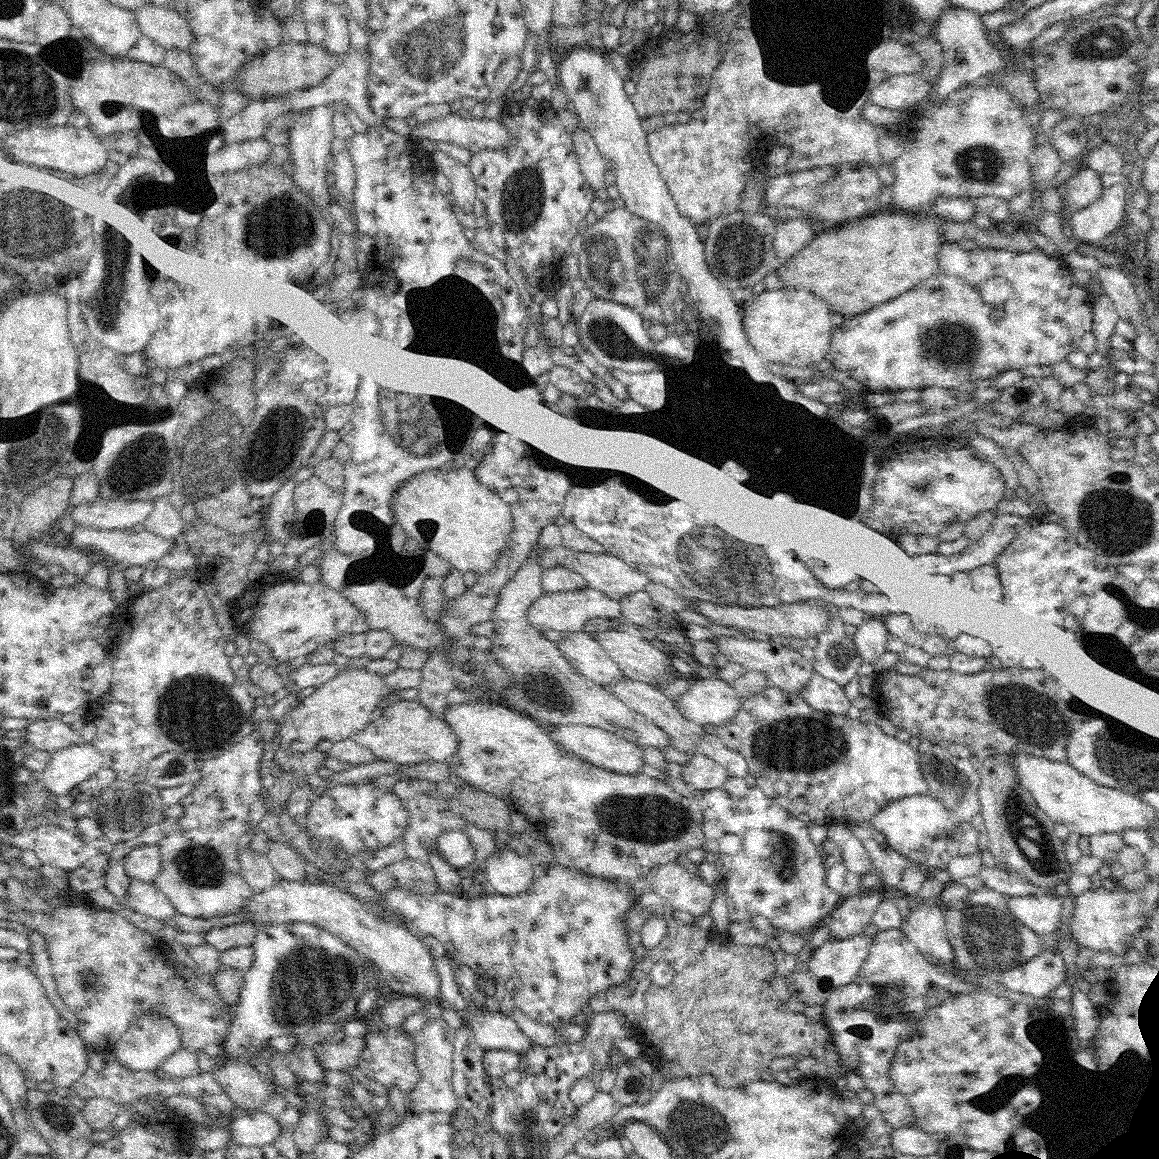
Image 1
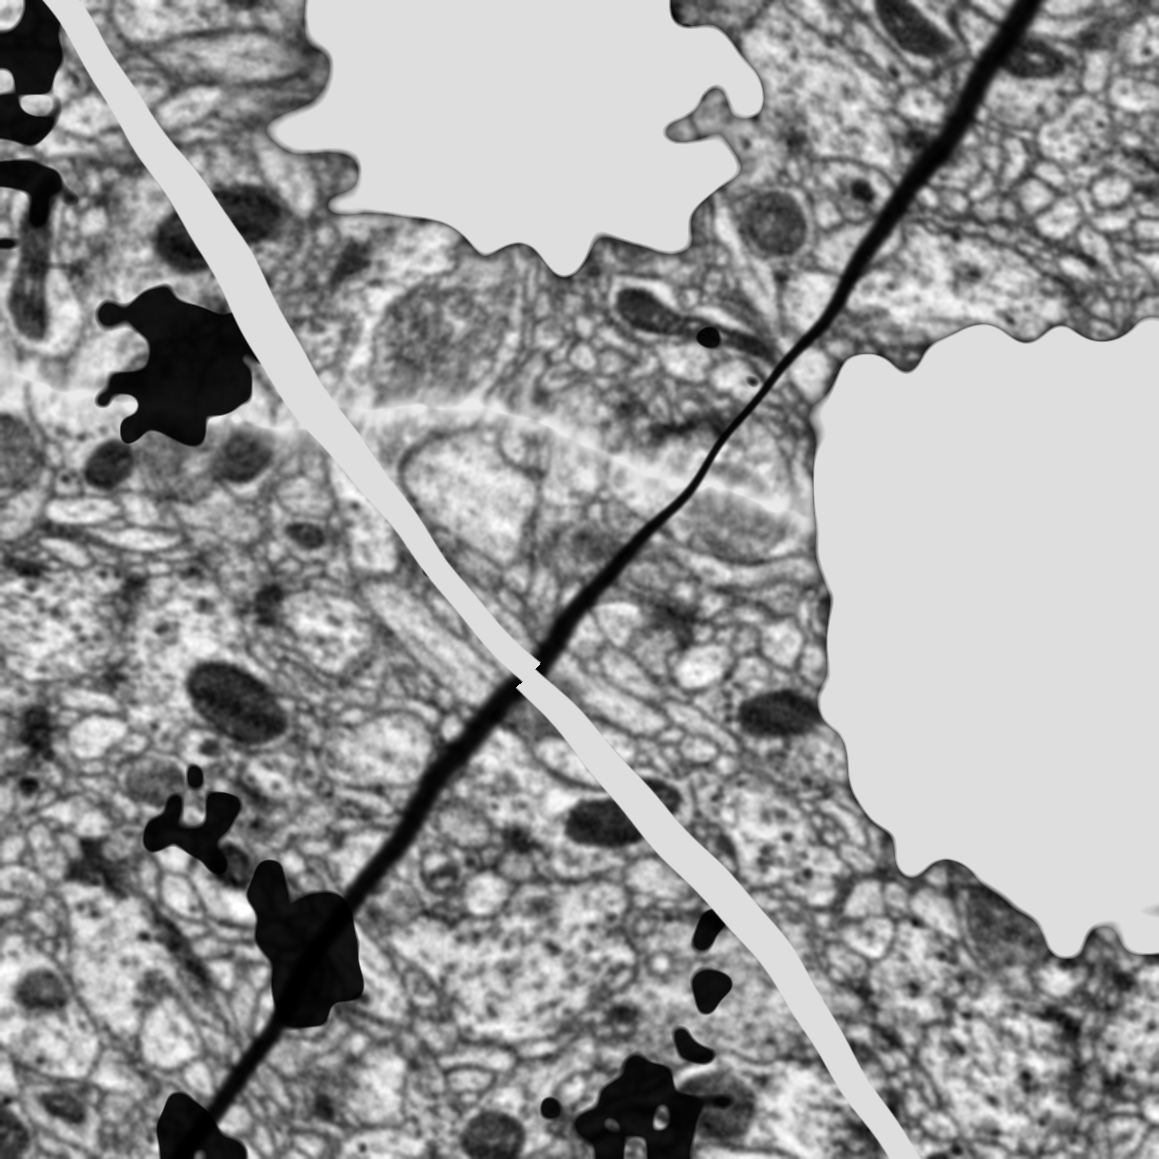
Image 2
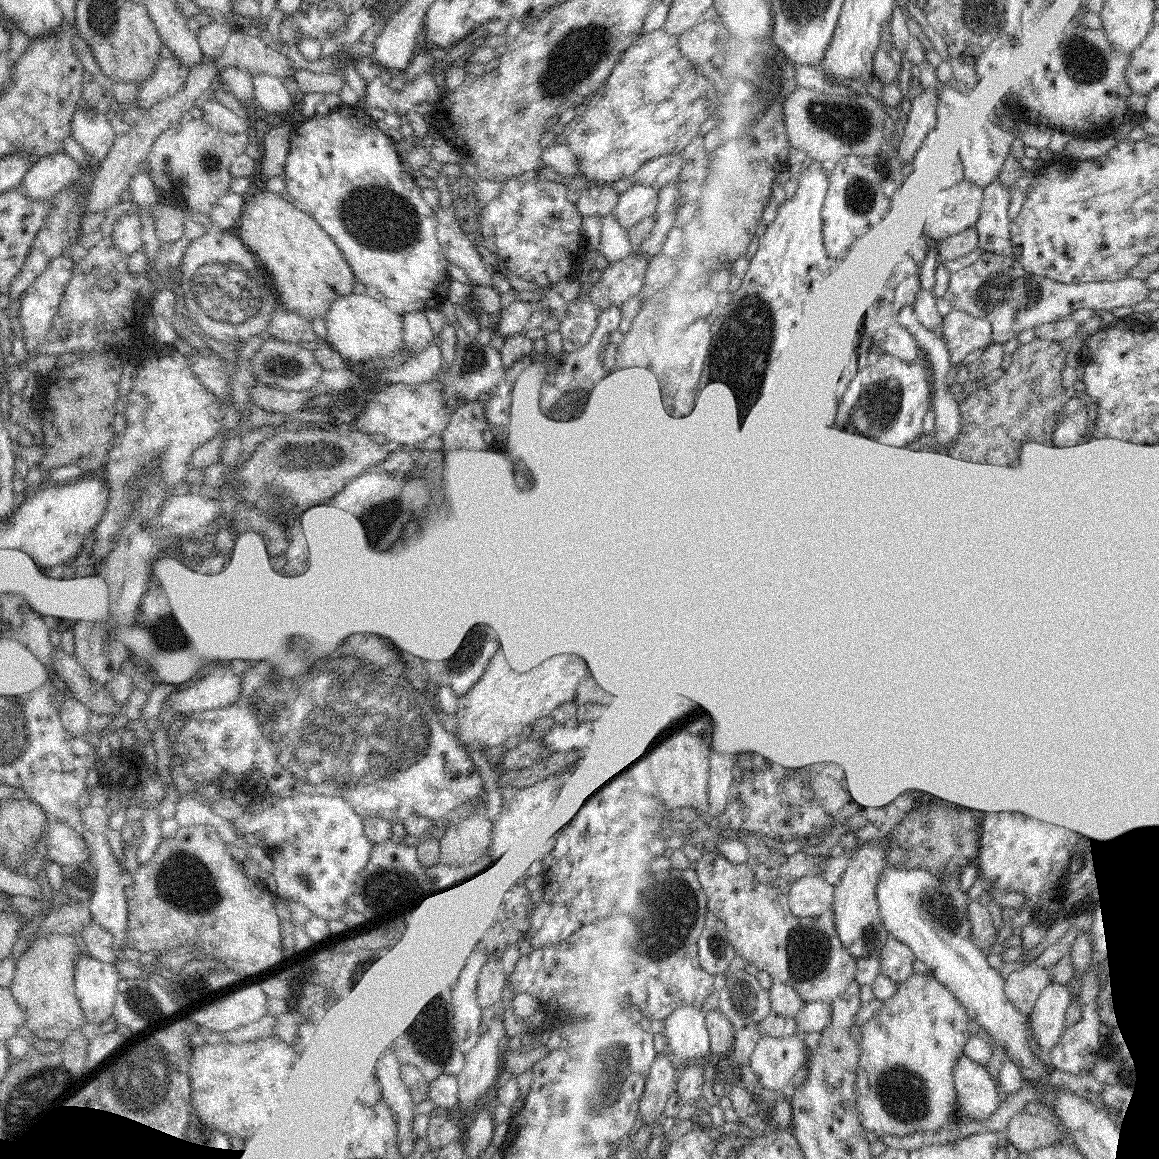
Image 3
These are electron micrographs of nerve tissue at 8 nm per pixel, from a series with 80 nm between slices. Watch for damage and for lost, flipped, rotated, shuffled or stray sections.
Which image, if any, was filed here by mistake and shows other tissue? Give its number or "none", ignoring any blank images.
none

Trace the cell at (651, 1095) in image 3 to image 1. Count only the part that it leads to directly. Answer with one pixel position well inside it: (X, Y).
(49, 736)

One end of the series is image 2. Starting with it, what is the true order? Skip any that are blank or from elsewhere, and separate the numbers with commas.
2, 1, 3

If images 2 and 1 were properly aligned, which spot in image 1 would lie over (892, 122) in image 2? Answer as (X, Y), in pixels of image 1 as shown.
(876, 112)

